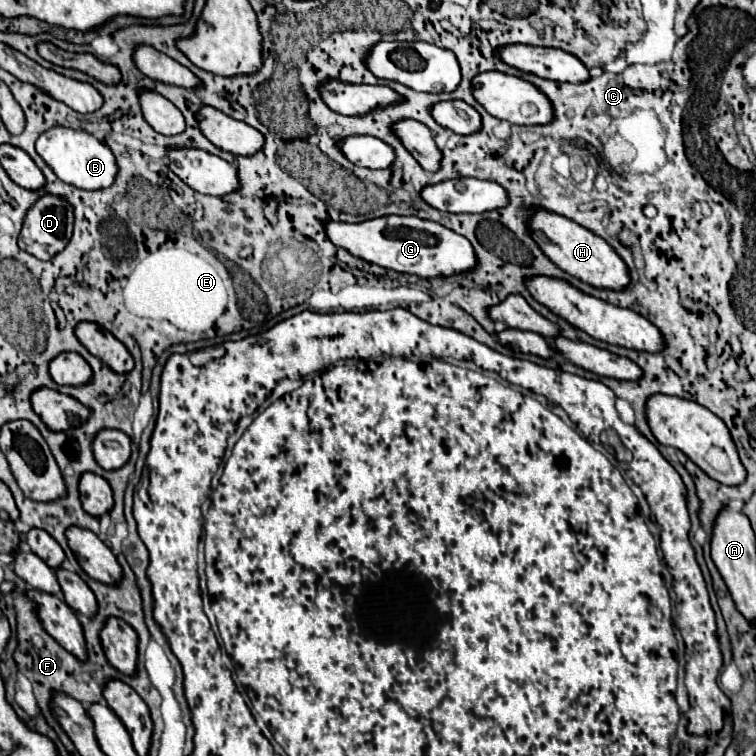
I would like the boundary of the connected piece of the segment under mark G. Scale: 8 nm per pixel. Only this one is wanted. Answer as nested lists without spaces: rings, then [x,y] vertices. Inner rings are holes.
[[[384,216],[360,224],[328,222],[326,234],[332,240],[332,244],[348,250],[356,258],[378,264],[382,268],[390,268],[402,274],[414,274],[428,280],[438,276],[462,274],[474,270],[476,266],[476,252],[464,236],[432,220],[422,220],[418,216]]]

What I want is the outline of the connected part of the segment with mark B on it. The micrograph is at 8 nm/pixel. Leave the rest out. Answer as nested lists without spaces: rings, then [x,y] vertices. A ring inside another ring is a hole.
[[[54,126],[46,130],[38,142],[36,142],[36,152],[46,160],[46,164],[54,170],[54,174],[60,180],[66,180],[66,184],[72,184],[82,190],[102,190],[114,184],[118,166],[116,166],[116,156],[108,148],[106,142],[98,140],[86,130],[74,130],[74,128],[62,128]]]

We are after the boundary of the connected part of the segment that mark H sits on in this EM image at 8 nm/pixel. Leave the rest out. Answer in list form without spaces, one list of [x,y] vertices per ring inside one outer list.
[[[534,208],[534,216],[530,220],[530,232],[544,254],[560,266],[564,272],[580,278],[582,282],[600,288],[600,290],[624,290],[630,284],[630,270],[626,262],[616,254],[616,250],[594,232],[582,228],[580,224],[572,222],[570,218],[558,216],[554,212],[546,212]]]

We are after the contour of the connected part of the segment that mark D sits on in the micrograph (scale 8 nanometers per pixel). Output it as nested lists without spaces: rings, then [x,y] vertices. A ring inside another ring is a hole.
[[[46,194],[42,196],[26,214],[26,220],[24,220],[24,226],[22,226],[22,232],[20,232],[20,238],[18,238],[18,246],[40,258],[40,260],[50,260],[54,258],[60,250],[64,250],[64,246],[68,244],[70,240],[70,232],[72,232],[72,224],[74,224],[74,214],[72,214],[72,206],[60,198],[60,196],[52,196],[52,194]]]

